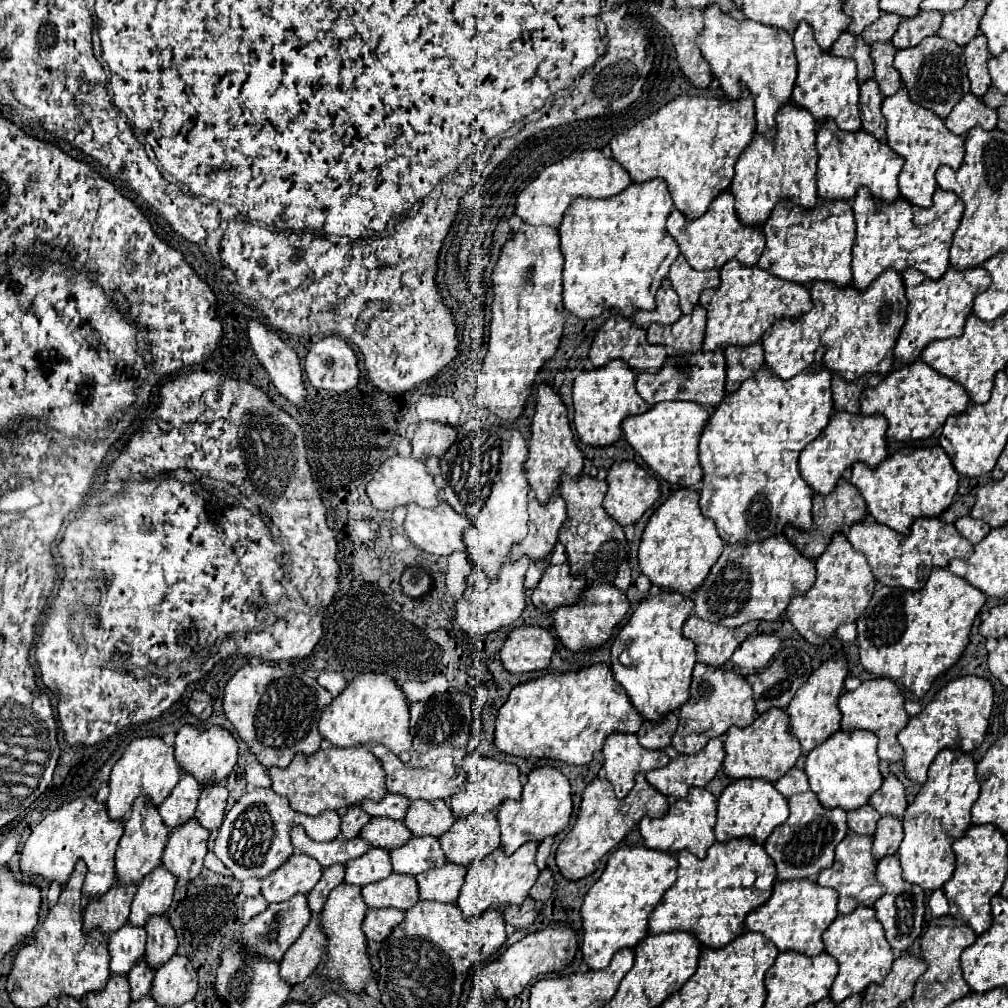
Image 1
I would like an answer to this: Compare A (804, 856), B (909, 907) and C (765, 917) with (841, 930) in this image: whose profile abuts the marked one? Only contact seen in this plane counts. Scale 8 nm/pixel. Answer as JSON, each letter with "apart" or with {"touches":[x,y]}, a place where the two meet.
{"A":"apart","B":{"touches":[883,931]},"C":{"touches":[823,932]}}

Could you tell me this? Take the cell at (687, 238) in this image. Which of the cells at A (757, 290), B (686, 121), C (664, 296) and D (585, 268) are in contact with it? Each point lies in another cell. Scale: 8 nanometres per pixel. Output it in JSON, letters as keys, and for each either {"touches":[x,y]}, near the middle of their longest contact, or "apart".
{"A":{"touches":[737,261]},"B":{"touches":[700,215]},"C":"apart","D":{"touches":[671,235]}}

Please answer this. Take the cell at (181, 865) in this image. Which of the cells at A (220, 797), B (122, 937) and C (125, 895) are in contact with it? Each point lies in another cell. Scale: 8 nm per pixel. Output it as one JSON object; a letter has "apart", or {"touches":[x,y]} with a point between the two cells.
{"A":{"touches":[201,824]},"B":"apart","C":"apart"}

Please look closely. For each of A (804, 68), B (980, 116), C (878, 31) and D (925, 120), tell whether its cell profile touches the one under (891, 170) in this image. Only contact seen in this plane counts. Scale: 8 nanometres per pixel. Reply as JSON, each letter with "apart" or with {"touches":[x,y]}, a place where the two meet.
{"A":{"touches":[837,126]},"B":"apart","C":"apart","D":{"touches":[902,165]}}

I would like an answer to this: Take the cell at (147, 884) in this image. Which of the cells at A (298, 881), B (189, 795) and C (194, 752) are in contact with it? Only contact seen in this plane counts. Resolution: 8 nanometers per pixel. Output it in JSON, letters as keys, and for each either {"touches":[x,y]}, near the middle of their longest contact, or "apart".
{"A":"apart","B":"apart","C":"apart"}

